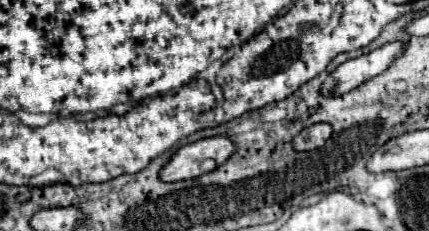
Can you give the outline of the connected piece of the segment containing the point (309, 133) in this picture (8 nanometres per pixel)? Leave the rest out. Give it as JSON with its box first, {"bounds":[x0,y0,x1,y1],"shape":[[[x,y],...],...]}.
{"bounds":[293,124,331,152],"shape":[[[313,124],[309,128],[303,128],[295,140],[293,140],[293,148],[299,152],[307,152],[307,150],[315,150],[321,148],[331,136],[331,126],[329,124]]]}

